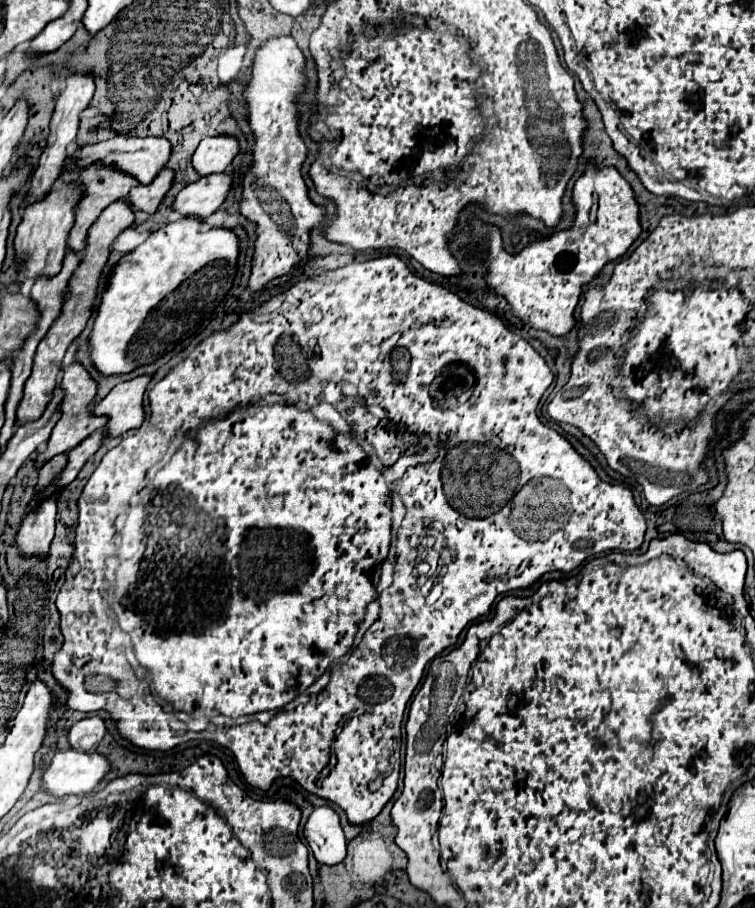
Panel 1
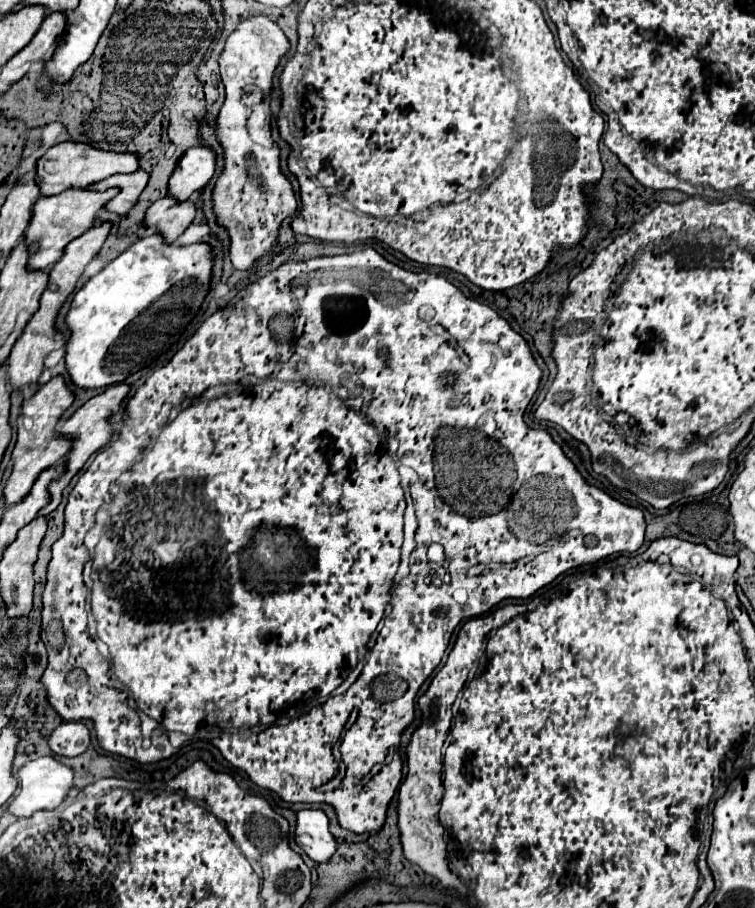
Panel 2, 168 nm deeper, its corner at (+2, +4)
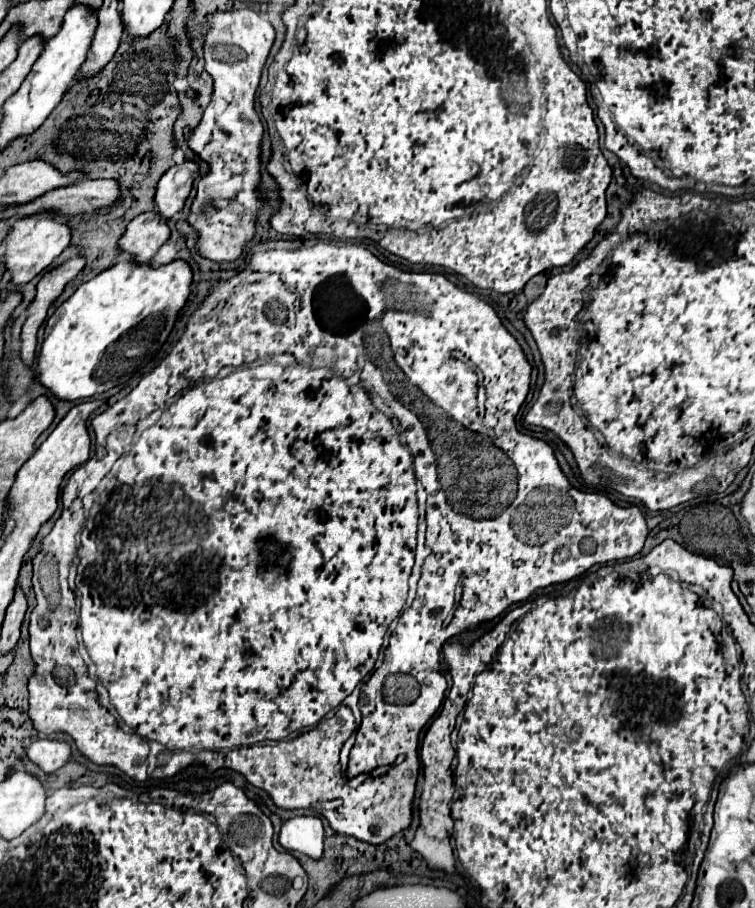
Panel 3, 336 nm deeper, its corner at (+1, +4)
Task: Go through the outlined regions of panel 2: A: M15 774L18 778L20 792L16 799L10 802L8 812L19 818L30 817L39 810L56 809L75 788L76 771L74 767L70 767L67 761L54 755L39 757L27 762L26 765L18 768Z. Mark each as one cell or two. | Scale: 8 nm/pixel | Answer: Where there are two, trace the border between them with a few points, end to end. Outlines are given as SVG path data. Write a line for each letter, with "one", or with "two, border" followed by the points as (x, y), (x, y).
A: one

